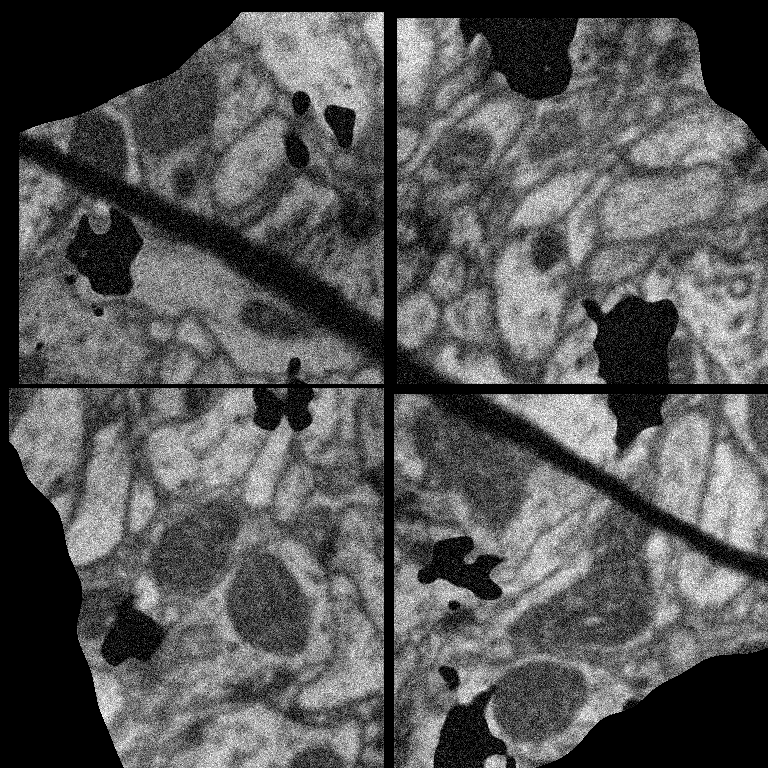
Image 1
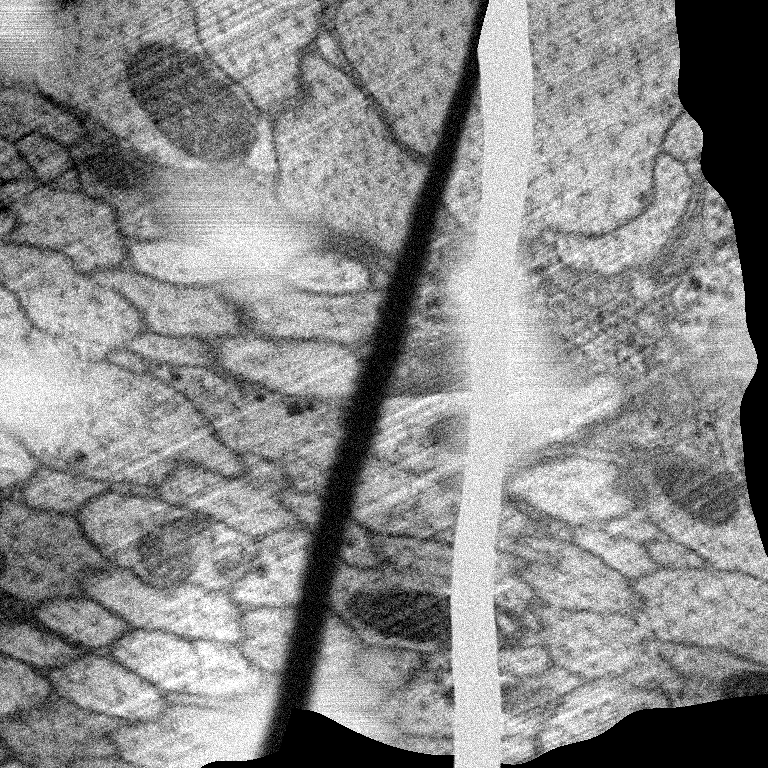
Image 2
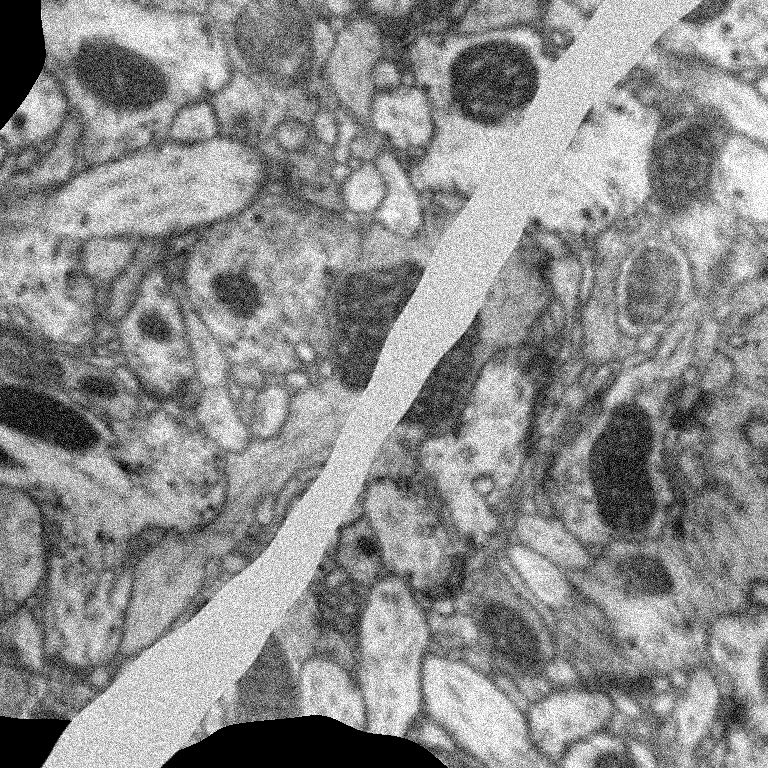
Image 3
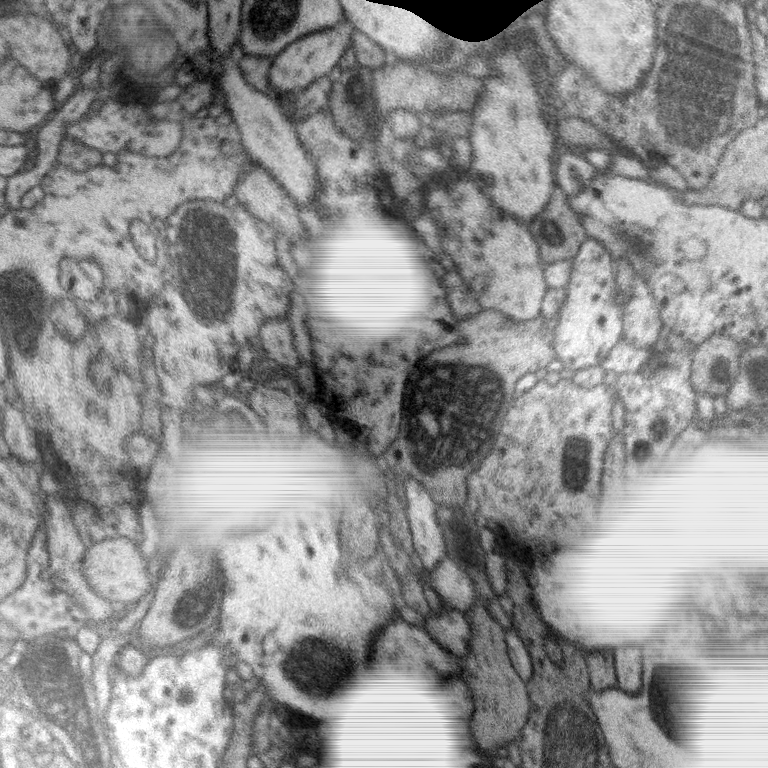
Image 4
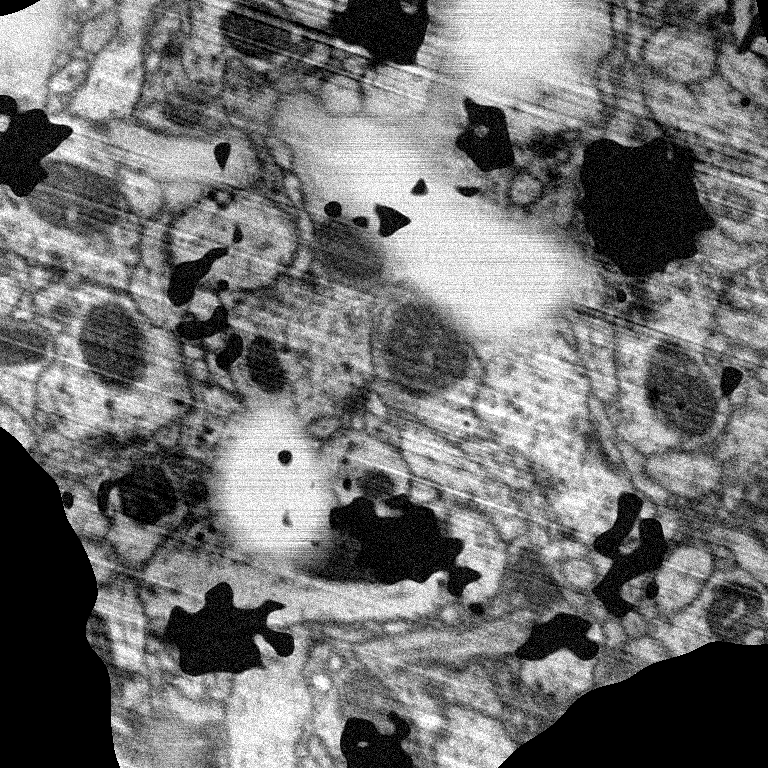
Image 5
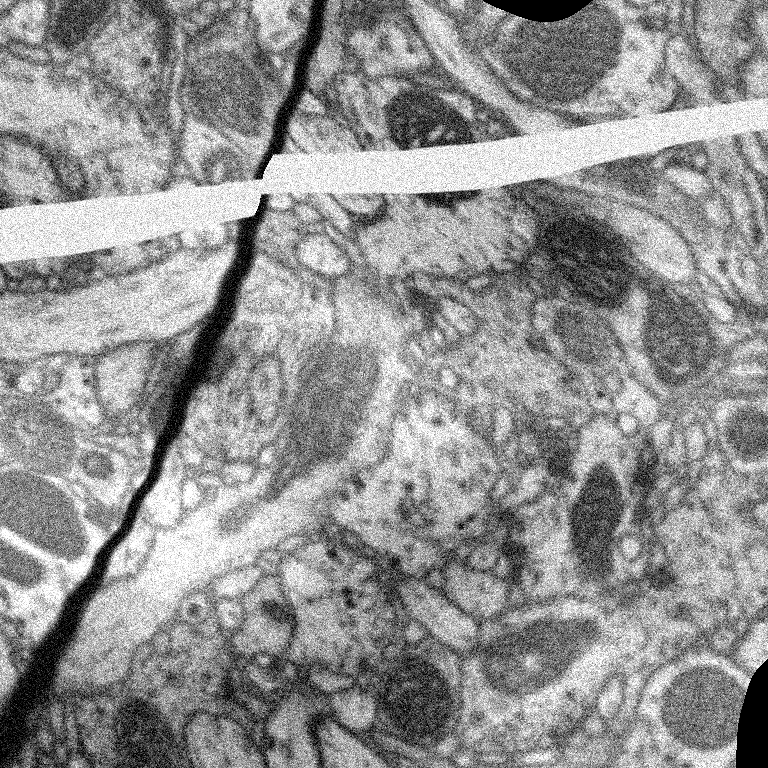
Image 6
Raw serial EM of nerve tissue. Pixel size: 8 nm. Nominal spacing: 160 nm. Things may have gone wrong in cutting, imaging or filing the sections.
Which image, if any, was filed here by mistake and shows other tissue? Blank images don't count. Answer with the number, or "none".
2

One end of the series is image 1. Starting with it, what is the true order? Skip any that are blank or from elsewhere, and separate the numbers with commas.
1, 6, 3, 4, 5

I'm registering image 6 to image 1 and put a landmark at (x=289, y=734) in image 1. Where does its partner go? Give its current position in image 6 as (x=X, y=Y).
(x=635, y=714)

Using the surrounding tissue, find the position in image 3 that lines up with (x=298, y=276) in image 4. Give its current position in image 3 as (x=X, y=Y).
(x=538, y=500)

